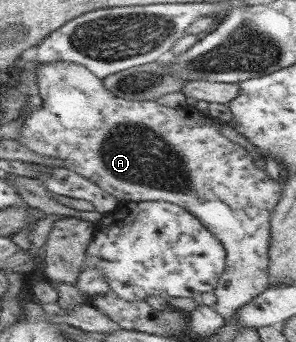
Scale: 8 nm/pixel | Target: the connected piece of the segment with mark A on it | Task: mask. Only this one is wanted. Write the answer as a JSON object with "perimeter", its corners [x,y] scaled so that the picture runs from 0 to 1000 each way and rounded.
{"perimeter":[[[169,181],[139,184],[128,196],[125,211],[125,246],[135,260],[135,281],[142,284],[142,310],[101,327],[95,339],[84,342],[74,371],[68,374],[68,398],[54,409],[68,424],[84,427],[98,439],[135,450],[145,459],[186,459],[189,465],[206,465],[220,471],[223,491],[307,523],[318,535],[338,541],[351,550],[358,564],[382,570],[395,585],[409,591],[419,579],[439,591],[473,591],[473,588],[554,588],[568,594],[595,596],[601,605],[625,608],[652,632],[666,632],[686,661],[699,667],[706,678],[723,684],[726,696],[740,702],[743,711],[757,713],[767,725],[767,781],[757,789],[753,813],[743,816],[726,833],[726,848],[720,851],[723,868],[730,868],[730,883],[723,886],[723,904],[764,904],[764,909],[740,909],[740,918],[753,927],[753,944],[791,942],[791,909],[777,904],[811,904],[851,874],[865,871],[865,863],[811,863],[818,851],[838,851],[838,857],[878,857],[905,839],[905,822],[899,822],[899,781],[905,781],[905,699],[912,699],[912,623],[919,623],[919,605],[932,599],[939,576],[946,576],[946,541],[919,523],[905,523],[905,512],[858,488],[845,453],[831,447],[831,436],[818,436],[818,424],[797,424],[797,418],[777,418],[770,406],[757,406],[730,365],[716,360],[716,348],[689,342],[682,330],[669,330],[666,319],[649,319],[649,310],[635,310],[635,330],[622,319],[568,319],[568,313],[541,313],[527,307],[524,292],[439,292],[412,289],[405,281],[392,281],[385,269],[365,263],[355,243],[345,243],[338,222],[328,222],[304,208],[287,190],[270,190],[243,181]]]}

